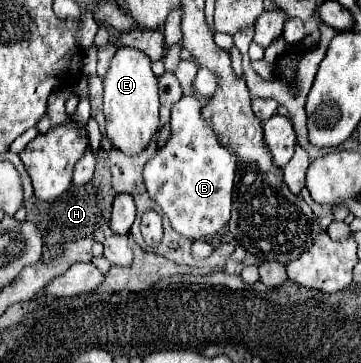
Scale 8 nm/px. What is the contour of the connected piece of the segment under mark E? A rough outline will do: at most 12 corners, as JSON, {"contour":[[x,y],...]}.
{"contour":[[116,47],[104,75],[106,135],[136,155],[160,129],[152,61]]}

